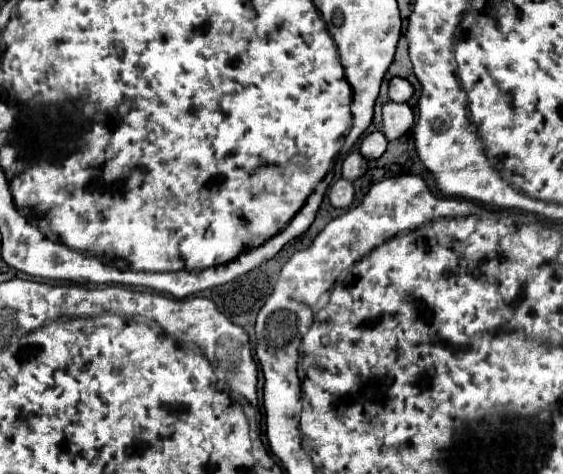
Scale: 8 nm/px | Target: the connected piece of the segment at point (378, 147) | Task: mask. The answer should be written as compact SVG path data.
M371 132L361 140L359 152L367 158L367 160L375 160L379 158L387 148L387 138L381 132Z

